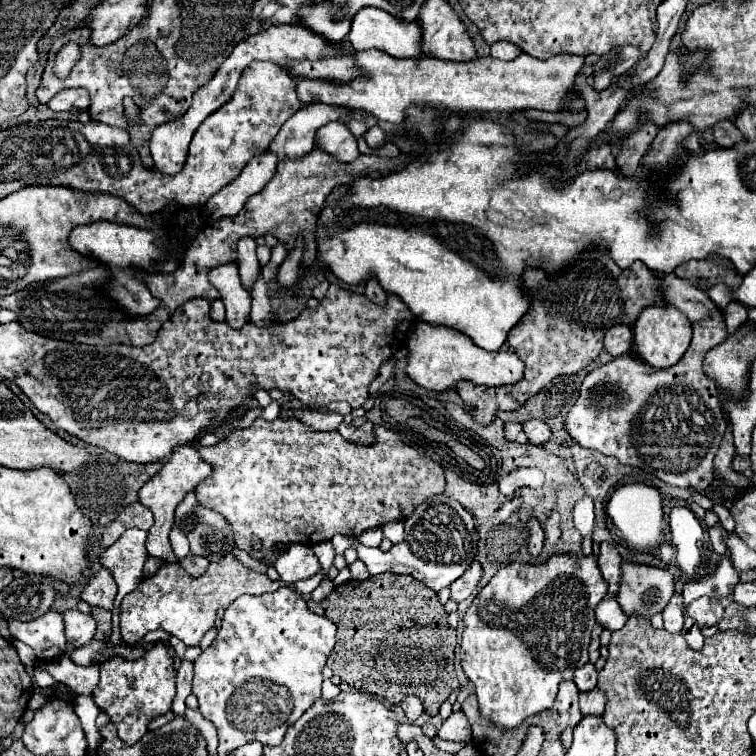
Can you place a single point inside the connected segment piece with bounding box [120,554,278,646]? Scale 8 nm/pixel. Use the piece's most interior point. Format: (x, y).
(185, 607)

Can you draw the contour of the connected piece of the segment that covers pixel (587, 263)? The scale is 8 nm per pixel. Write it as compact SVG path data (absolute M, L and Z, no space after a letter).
M590 250L568 272L548 280L542 270L526 270L524 284L530 290L532 306L528 314L508 334L510 348L524 360L526 372L522 382L514 386L482 388L458 384L458 394L470 408L472 418L480 424L490 424L496 410L518 410L528 398L536 396L550 380L562 374L576 374L586 368L602 350L602 338L616 324L634 324L646 306L664 306L658 292L660 278L654 276L642 262L634 262L628 270L620 270L604 250Z

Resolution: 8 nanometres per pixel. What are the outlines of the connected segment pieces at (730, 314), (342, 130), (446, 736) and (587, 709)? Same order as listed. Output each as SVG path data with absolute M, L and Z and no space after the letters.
M730 302L724 308L724 316L726 316L726 324L728 324L728 332L736 332L736 328L746 322L746 306L738 304L738 302Z
M340 120L328 122L316 132L316 142L320 140L320 148L324 148L328 154L342 162L352 162L360 156L358 144L354 134L348 130L348 126Z
M462 710L452 712L444 720L442 728L438 730L438 736L442 740L450 740L450 742L470 742L472 740L472 728L470 728L468 718L464 716L464 712Z
M594 688L592 692L580 694L580 710L584 716L588 716L588 714L602 716L604 706L606 706L606 694L600 688Z

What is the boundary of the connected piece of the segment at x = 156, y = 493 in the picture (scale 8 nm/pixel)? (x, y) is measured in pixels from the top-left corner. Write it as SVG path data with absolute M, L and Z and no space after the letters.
M186 444L186 446L178 446L172 452L172 458L162 466L162 472L158 472L158 476L154 476L154 480L150 480L150 484L142 486L140 502L146 508L150 508L154 514L154 526L148 530L148 538L146 538L146 550L150 556L160 558L164 562L176 562L178 560L176 554L172 552L172 546L168 540L168 534L174 526L174 510L182 502L182 498L190 490L194 490L210 472L212 472L212 466L202 460L202 456L198 454L198 448Z

